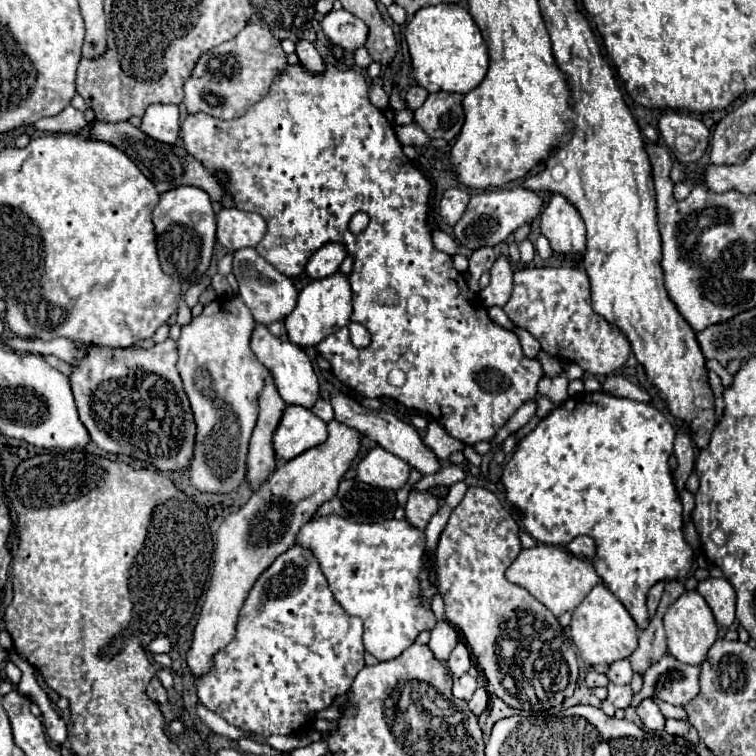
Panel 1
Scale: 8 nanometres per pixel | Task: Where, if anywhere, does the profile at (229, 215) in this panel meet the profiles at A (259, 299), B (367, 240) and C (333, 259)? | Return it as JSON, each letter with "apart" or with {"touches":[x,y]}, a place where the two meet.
{"A":{"touches":[243,248]},"B":{"touches":[258,214]},"C":"apart"}

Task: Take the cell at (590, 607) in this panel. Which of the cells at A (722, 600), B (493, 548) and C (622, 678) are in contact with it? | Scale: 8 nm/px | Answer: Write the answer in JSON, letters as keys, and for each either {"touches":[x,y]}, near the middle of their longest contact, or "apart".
{"A":"apart","B":{"touches":[575,648]},"C":{"touches":[618,659]}}

